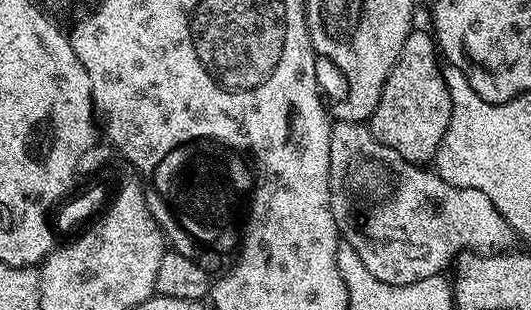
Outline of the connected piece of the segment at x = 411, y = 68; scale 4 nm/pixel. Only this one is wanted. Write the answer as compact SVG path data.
M414 30L402 46L394 70L390 70L378 110L370 121L370 130L409 164L424 166L427 160L428 163L435 161L451 113L452 99L444 81L438 44L431 31Z

